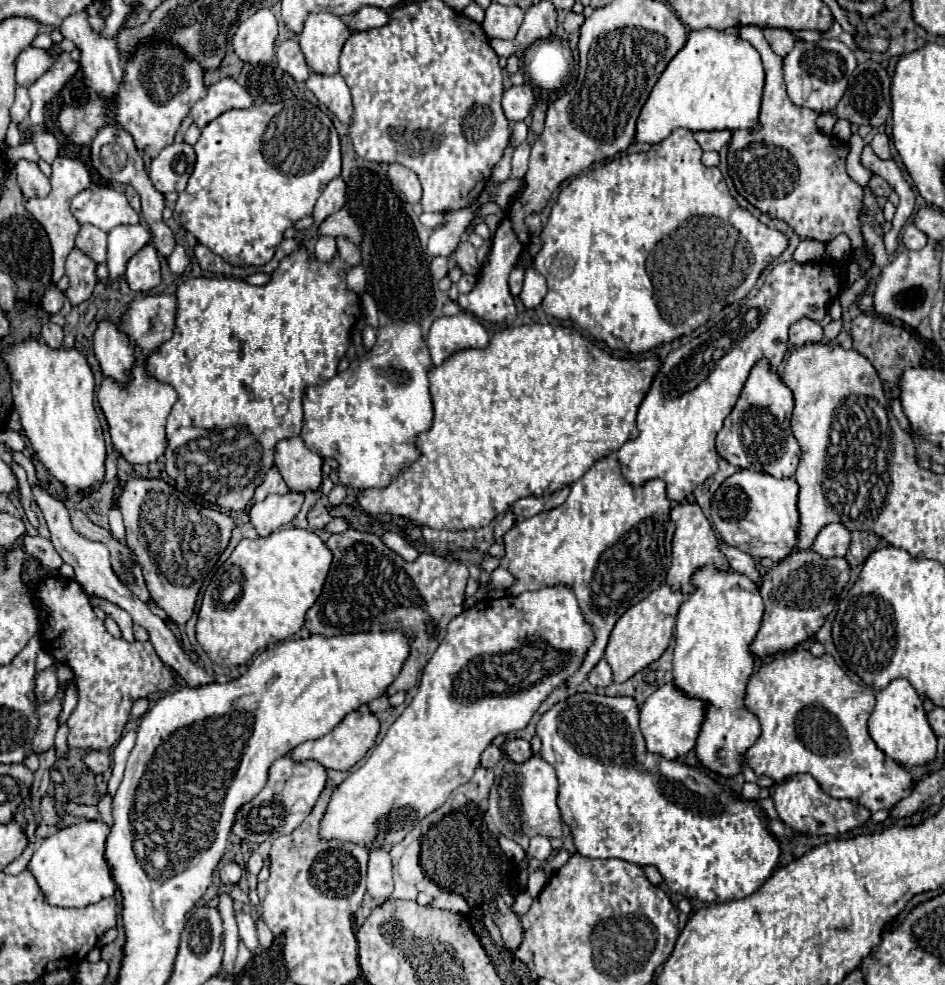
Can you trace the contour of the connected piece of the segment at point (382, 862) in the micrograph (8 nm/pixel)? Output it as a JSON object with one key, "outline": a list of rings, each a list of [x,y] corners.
{"outline":[[[380,848],[378,852],[370,852],[366,892],[376,900],[376,904],[382,904],[392,894],[392,890],[392,862],[388,850]]]}

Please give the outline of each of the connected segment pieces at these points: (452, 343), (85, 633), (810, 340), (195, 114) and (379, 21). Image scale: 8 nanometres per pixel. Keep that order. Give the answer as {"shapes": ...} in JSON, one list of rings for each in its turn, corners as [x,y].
{"shapes":[[[[472,314],[440,316],[434,320],[430,334],[426,338],[434,366],[440,366],[452,354],[466,348],[484,348],[490,336],[484,326],[474,320]]],[[[48,576],[36,586],[30,586],[28,594],[32,602],[46,612],[42,624],[44,650],[52,654],[54,660],[68,664],[74,672],[78,704],[68,718],[68,744],[84,750],[108,750],[122,736],[134,700],[146,698],[156,690],[166,692],[174,684],[170,670],[150,642],[130,644],[112,638],[104,622],[96,618],[86,592],[76,580]]],[[[802,318],[798,320],[792,328],[790,328],[790,344],[794,348],[798,346],[804,346],[804,344],[814,344],[814,342],[822,342],[824,336],[822,336],[822,326],[814,320],[808,320],[808,318]]],[[[222,78],[216,84],[212,84],[208,88],[206,96],[192,106],[190,116],[198,128],[204,128],[216,116],[220,116],[228,110],[250,108],[250,106],[252,106],[252,98],[248,94],[248,90],[232,78]]],[[[366,6],[362,10],[358,10],[352,18],[352,22],[348,24],[348,28],[352,32],[358,32],[358,30],[370,30],[370,28],[380,28],[384,24],[390,22],[390,14],[382,8],[374,8],[374,6]]]]}

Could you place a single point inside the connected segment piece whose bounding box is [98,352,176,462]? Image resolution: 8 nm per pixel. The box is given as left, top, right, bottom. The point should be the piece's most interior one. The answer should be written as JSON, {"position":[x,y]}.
{"position":[136,415]}

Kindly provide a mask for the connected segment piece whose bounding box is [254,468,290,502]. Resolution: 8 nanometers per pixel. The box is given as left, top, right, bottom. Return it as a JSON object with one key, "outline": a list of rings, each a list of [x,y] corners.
{"outline":[[[272,468],[268,474],[266,474],[266,480],[256,488],[256,494],[254,494],[254,502],[262,502],[268,494],[288,494],[288,486],[286,482],[282,480],[278,468]]]}

